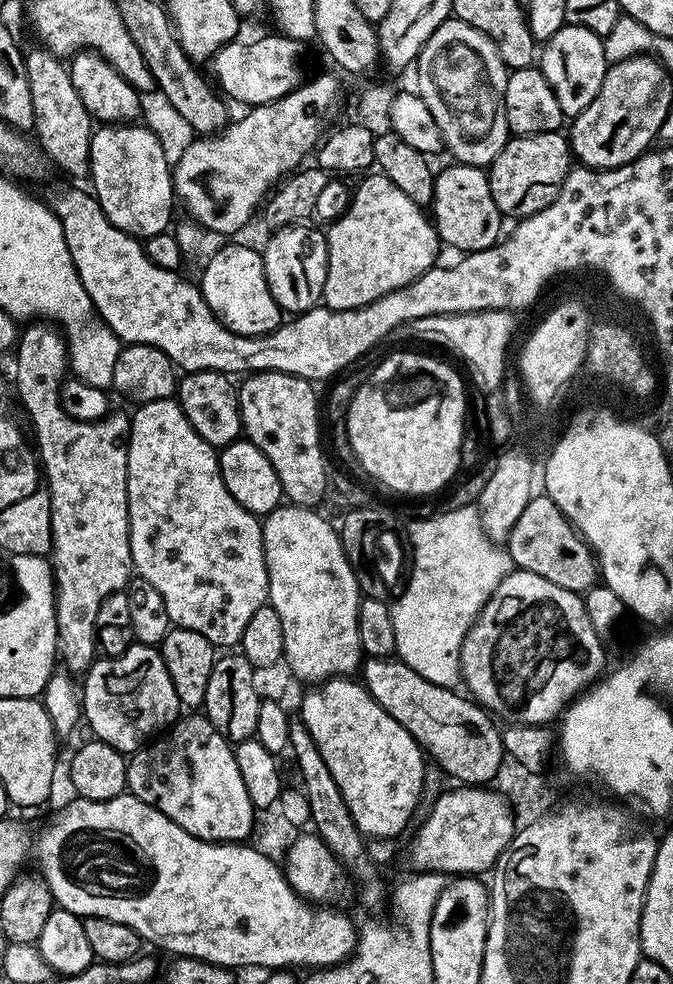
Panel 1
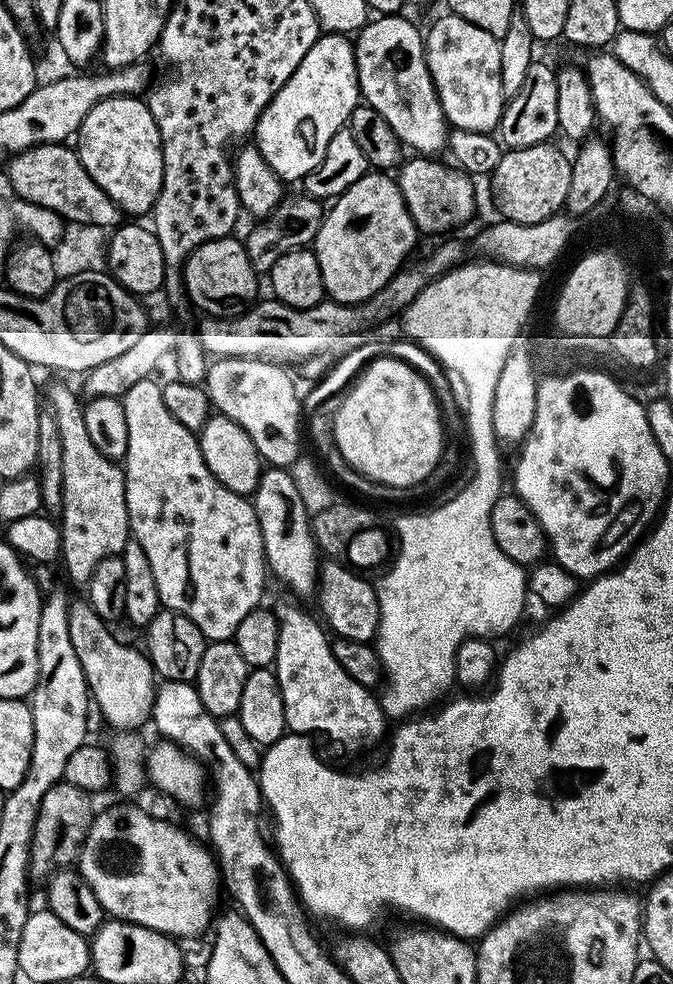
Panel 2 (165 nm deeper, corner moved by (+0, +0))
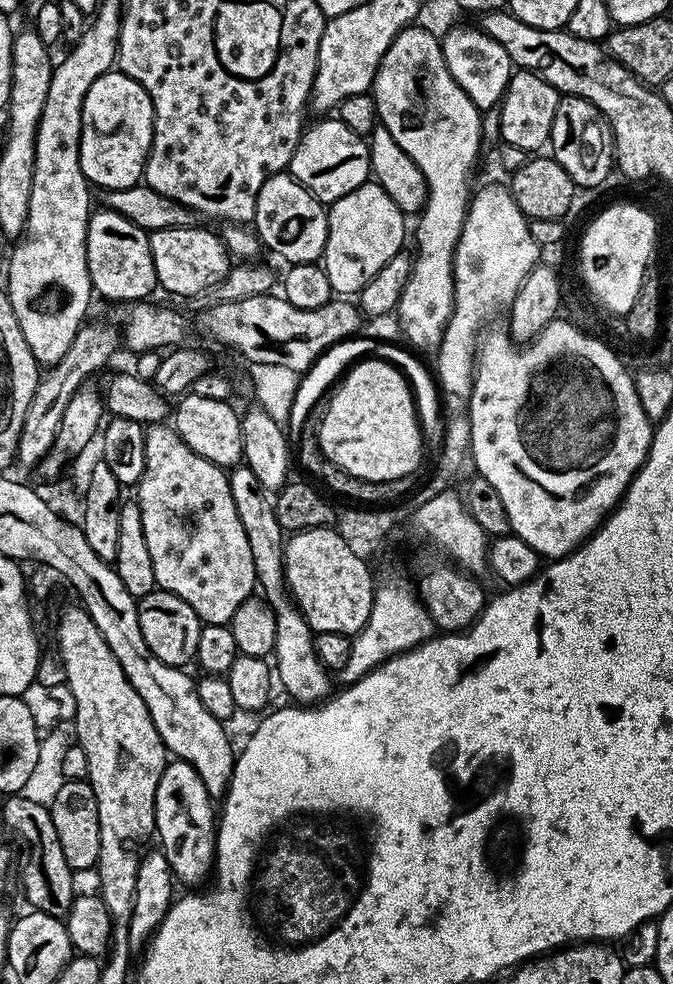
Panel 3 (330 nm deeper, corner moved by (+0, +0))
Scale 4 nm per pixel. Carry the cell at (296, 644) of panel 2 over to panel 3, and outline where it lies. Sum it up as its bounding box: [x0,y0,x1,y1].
[228,466,333,705]

